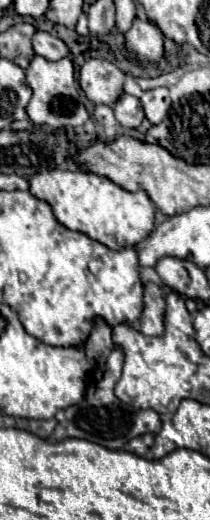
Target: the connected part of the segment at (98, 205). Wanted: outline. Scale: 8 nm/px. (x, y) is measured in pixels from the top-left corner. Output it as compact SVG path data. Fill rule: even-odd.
M52 169L36 173L30 179L30 193L50 203L54 217L68 229L86 233L90 239L104 243L110 249L136 247L154 229L154 203L146 191L130 193L108 177L100 177L86 171L62 171Z

